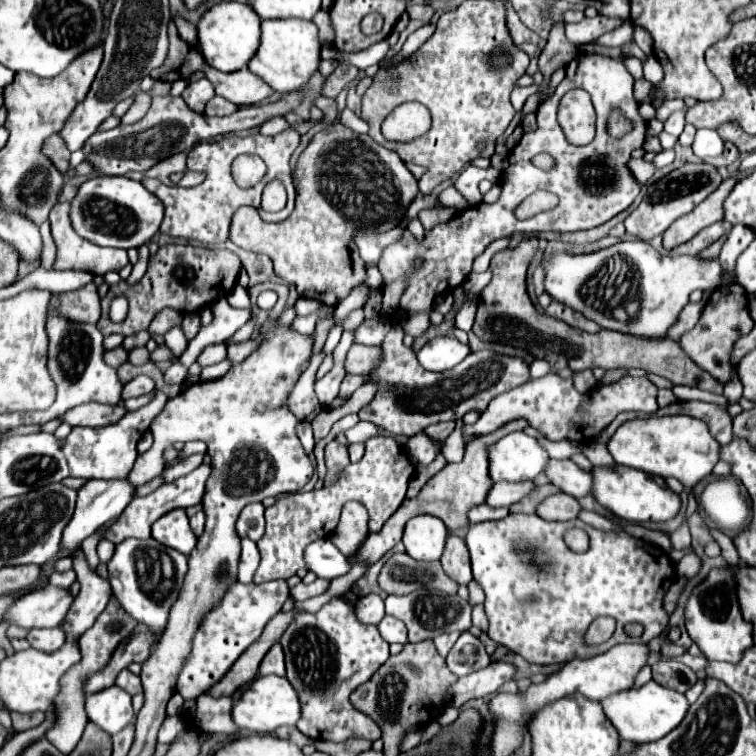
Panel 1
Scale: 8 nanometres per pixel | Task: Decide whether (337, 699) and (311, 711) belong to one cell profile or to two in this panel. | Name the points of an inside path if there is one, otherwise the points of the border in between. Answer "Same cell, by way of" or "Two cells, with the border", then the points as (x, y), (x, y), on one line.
Same cell, by way of (325, 708)

